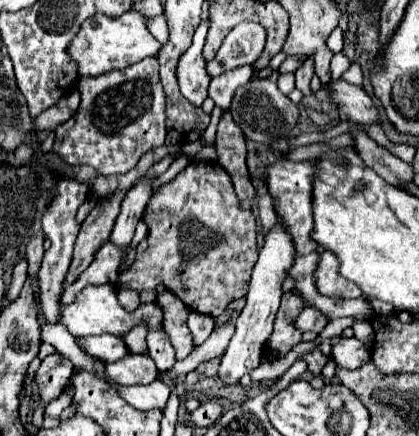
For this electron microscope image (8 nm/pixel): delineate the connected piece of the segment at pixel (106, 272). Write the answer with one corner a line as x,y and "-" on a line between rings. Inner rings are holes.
107,241
105,247
93,259
93,263
87,267
87,271
83,275
79,275
79,279
73,285
65,287
61,305
73,301
75,293
81,291
81,287
85,287
89,283
117,283
117,261
119,259
121,259
121,253
117,251
117,247
113,247

